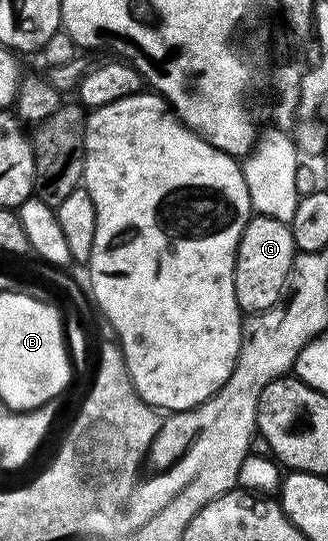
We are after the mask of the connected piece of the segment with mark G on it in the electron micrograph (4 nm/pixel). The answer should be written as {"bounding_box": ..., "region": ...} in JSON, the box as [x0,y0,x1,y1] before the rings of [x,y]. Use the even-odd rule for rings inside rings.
{"bounding_box":[235,214,297,313],"region":[[[256,214],[241,233],[235,254],[235,292],[237,305],[244,313],[262,313],[274,307],[285,294],[297,248],[288,224]]]}

